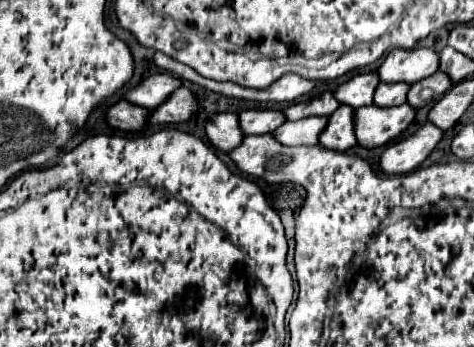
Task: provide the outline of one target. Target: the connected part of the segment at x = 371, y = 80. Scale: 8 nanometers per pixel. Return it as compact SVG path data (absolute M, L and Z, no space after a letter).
M375 71L361 73L361 75L355 75L353 79L349 79L347 83L343 83L335 91L335 97L339 103L351 105L355 109L365 107L365 105L373 105L373 93L379 83L381 83L381 79Z

